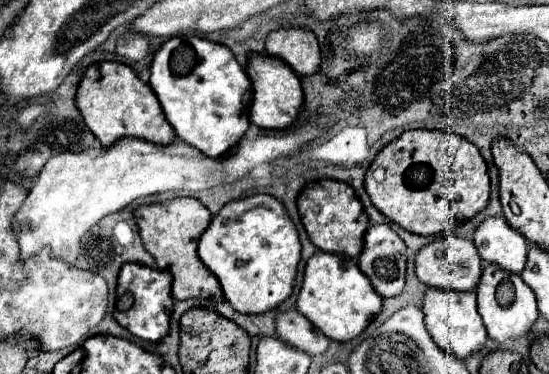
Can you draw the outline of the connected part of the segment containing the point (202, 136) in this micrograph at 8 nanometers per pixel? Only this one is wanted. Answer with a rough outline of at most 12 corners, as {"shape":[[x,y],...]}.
{"shape":[[227,46],[157,48],[149,84],[179,138],[211,158],[249,128],[251,84]]}

